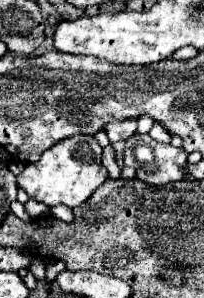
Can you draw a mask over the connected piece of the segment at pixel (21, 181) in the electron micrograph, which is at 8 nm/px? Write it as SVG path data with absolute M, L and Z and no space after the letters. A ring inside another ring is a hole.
M75 134L75 138L65 138L63 142L51 146L51 150L45 150L39 162L27 164L25 170L17 176L17 184L31 198L47 206L67 204L69 208L75 208L83 204L109 178L109 172L103 166L101 156L103 156L103 148L95 136Z

